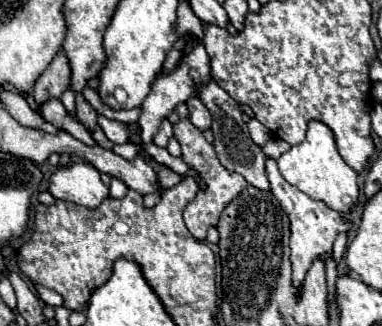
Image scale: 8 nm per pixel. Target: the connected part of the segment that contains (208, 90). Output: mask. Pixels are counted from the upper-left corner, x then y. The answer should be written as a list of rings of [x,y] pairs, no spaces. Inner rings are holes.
[[[214,81],[196,85],[196,91],[198,91],[198,97],[202,99],[202,103],[208,107],[208,111],[212,115],[212,127],[210,129],[214,131],[214,149],[216,149],[218,161],[228,171],[240,173],[250,185],[254,185],[258,189],[268,189],[268,179],[266,179],[266,173],[264,173],[264,159],[266,157],[264,157],[262,149],[250,139],[248,127],[242,119],[240,105],[222,87],[218,87]]]

